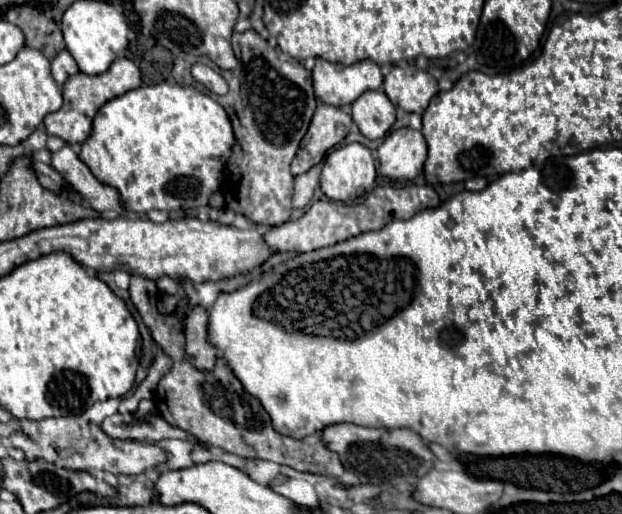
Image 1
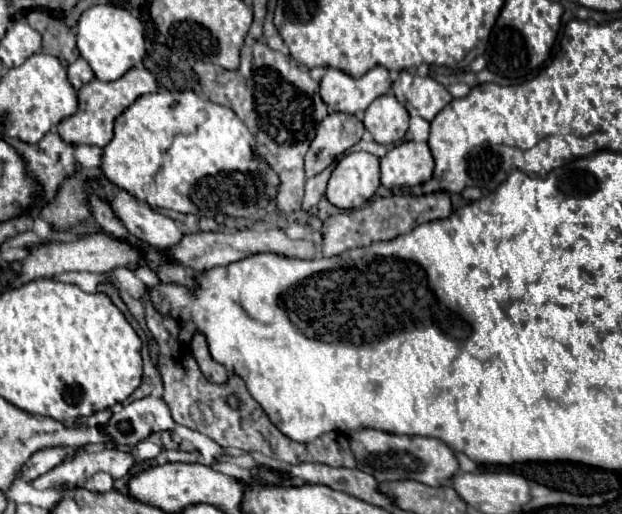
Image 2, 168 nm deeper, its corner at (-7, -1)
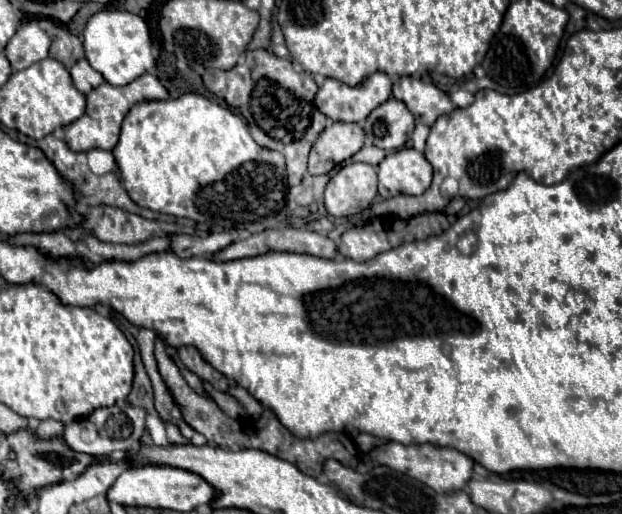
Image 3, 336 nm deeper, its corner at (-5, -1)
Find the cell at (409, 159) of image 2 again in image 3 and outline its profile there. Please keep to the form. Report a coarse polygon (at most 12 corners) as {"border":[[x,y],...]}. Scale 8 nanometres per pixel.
{"border":[[400,149],[378,165],[390,195],[422,195],[432,165],[416,149]]}

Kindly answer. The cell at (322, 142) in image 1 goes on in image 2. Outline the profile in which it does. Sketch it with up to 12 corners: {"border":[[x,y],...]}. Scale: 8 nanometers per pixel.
{"border":[[328,113],[304,157],[314,177],[356,145],[356,115]]}

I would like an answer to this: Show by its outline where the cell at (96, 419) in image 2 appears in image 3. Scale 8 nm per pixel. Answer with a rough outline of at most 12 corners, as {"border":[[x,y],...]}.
{"border":[[48,419],[36,429],[42,439],[62,435],[62,423]]}

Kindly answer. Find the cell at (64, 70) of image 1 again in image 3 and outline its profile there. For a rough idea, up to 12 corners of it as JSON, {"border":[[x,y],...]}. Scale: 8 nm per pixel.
{"border":[[80,59],[70,75],[80,93],[88,95],[104,77]]}

